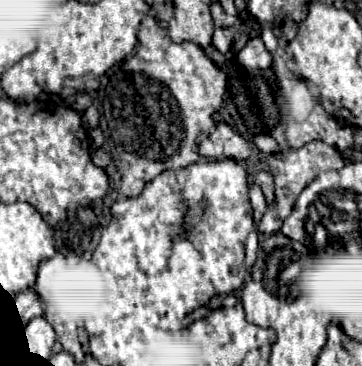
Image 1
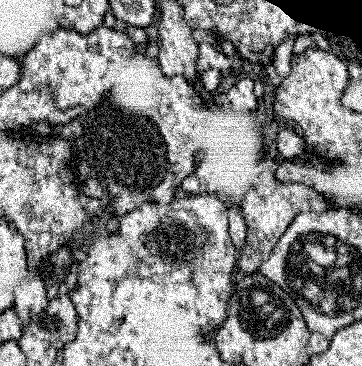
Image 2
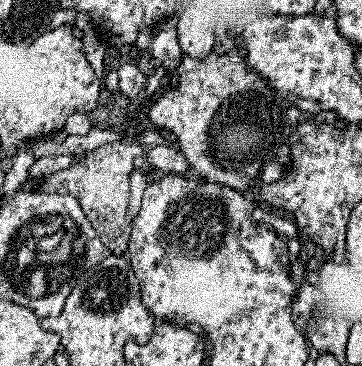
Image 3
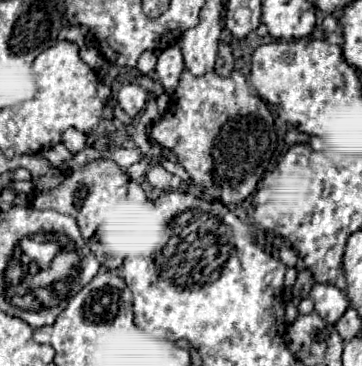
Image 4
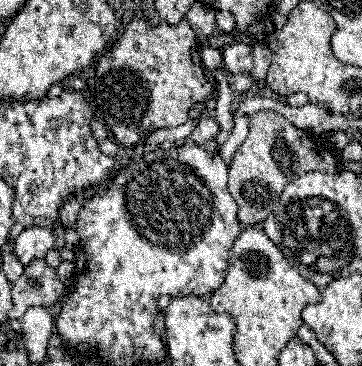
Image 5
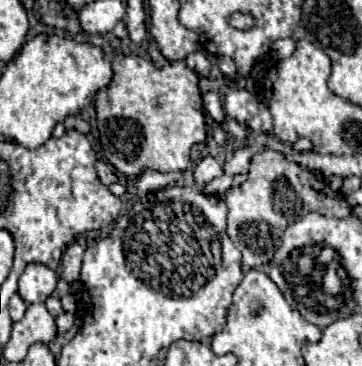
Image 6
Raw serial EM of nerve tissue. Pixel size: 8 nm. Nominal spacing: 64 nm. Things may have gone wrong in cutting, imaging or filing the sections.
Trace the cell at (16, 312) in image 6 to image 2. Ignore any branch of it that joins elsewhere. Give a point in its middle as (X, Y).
(8, 327)

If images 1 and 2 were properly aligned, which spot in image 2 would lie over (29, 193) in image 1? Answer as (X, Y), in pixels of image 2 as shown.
(10, 223)

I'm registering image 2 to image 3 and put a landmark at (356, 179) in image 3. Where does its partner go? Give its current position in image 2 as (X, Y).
(14, 191)

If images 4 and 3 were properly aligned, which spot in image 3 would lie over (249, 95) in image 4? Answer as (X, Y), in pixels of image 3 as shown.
(248, 71)

